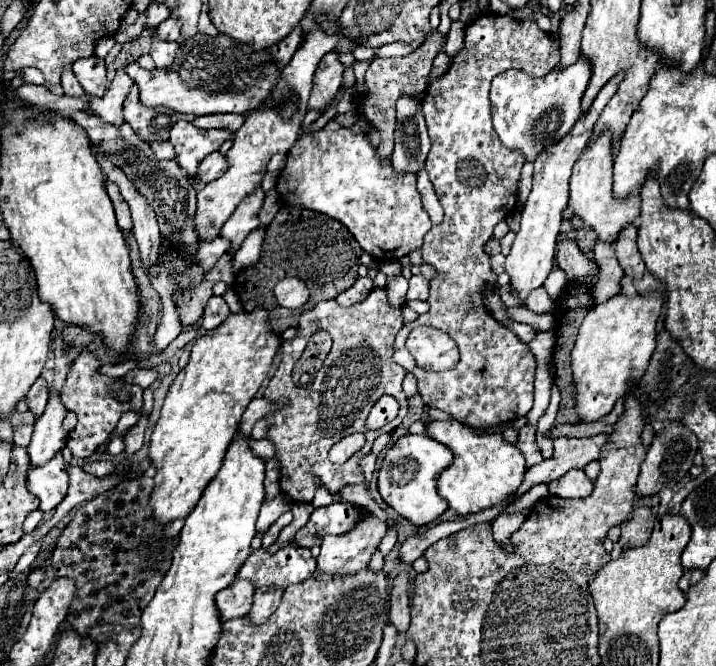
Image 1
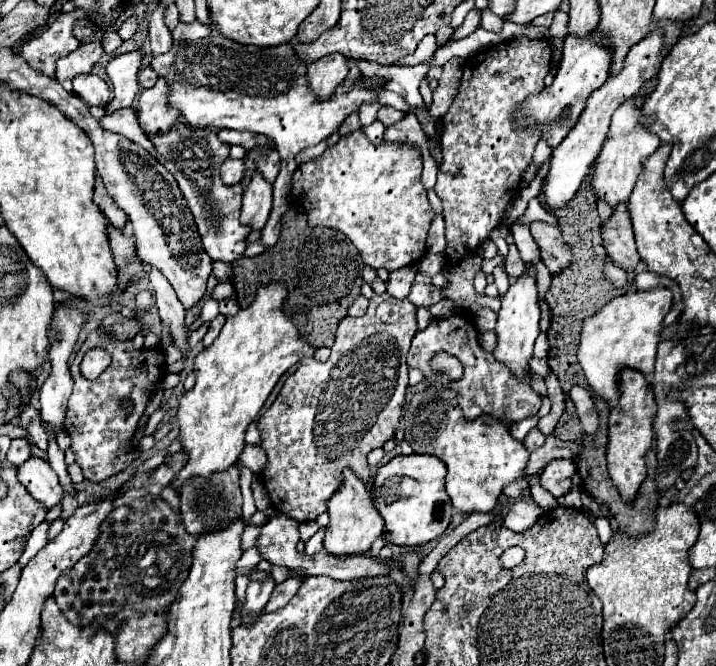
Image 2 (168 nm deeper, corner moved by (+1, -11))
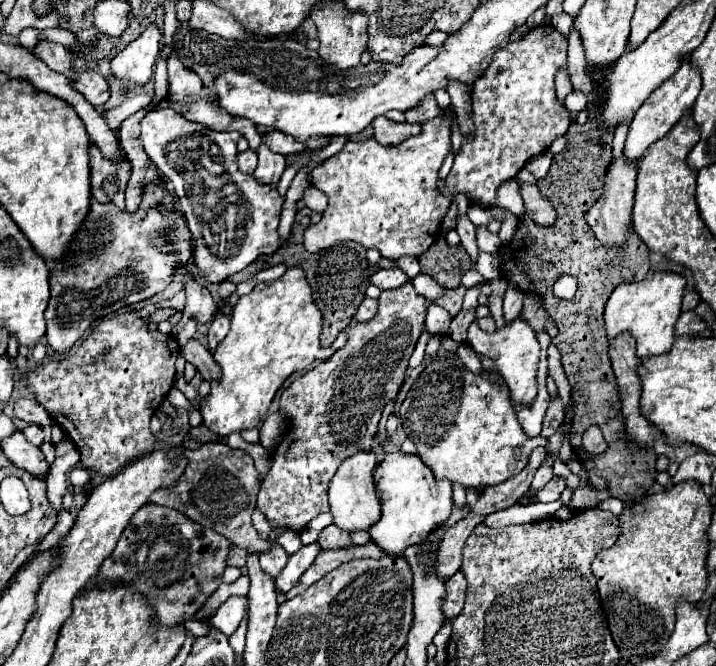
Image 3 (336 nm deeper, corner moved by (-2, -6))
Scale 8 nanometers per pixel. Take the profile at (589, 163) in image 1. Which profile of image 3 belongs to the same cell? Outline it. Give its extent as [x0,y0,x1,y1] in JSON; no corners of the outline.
[624,60,700,164]

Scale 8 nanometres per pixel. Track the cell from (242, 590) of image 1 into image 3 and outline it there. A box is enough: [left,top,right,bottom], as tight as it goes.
[260,542,288,580]

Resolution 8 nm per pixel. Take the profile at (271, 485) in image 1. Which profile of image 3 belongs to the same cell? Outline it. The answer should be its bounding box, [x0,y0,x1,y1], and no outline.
[228,546,248,568]

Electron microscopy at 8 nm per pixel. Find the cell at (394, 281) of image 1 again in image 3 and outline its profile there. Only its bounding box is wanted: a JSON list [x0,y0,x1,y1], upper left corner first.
[398,258,420,280]

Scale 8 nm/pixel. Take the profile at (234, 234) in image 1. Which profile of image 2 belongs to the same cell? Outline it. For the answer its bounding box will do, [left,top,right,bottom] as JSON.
[241,171,273,229]

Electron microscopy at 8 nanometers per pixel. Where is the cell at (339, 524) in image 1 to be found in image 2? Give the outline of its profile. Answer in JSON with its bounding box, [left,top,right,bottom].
[305,529,325,555]

